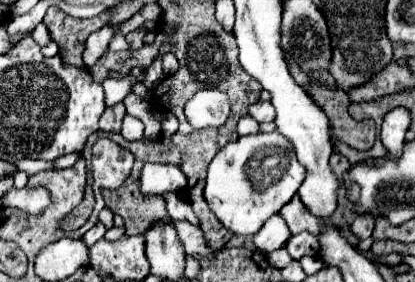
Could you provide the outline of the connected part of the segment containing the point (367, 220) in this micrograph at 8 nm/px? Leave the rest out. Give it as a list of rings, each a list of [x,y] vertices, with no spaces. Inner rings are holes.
[[[362,213],[362,215],[358,215],[358,217],[352,221],[352,231],[354,231],[360,239],[366,239],[366,237],[372,235],[374,223],[376,223],[376,219],[374,219],[370,213]]]

